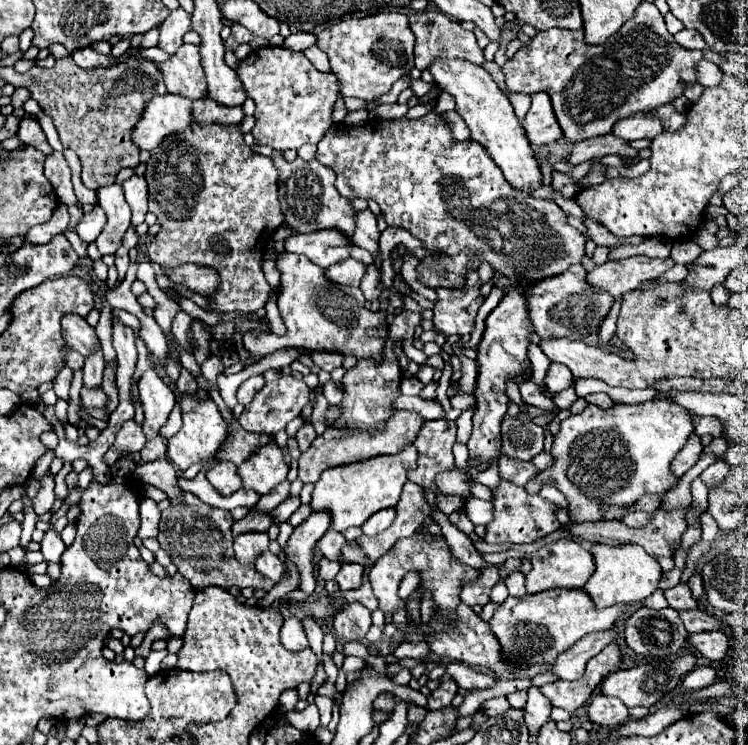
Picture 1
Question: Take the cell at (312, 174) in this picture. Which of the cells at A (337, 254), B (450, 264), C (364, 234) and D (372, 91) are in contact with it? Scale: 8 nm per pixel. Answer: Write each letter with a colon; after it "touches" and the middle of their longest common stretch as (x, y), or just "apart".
A: touches (324, 229)
B: touches (335, 177)
C: touches (355, 223)
D: apart

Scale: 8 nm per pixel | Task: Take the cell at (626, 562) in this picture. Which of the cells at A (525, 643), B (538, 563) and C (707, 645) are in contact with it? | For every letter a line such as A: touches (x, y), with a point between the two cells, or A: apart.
A: touches (602, 607)
B: touches (594, 569)
C: apart

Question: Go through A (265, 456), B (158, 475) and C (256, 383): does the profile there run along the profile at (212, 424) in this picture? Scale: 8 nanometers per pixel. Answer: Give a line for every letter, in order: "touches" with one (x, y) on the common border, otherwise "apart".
A: apart
B: touches (172, 463)
C: apart

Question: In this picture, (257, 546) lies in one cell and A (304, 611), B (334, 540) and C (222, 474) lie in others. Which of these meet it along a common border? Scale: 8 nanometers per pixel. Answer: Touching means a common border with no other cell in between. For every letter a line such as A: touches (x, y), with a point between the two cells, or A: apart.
A: apart
B: apart
C: apart

